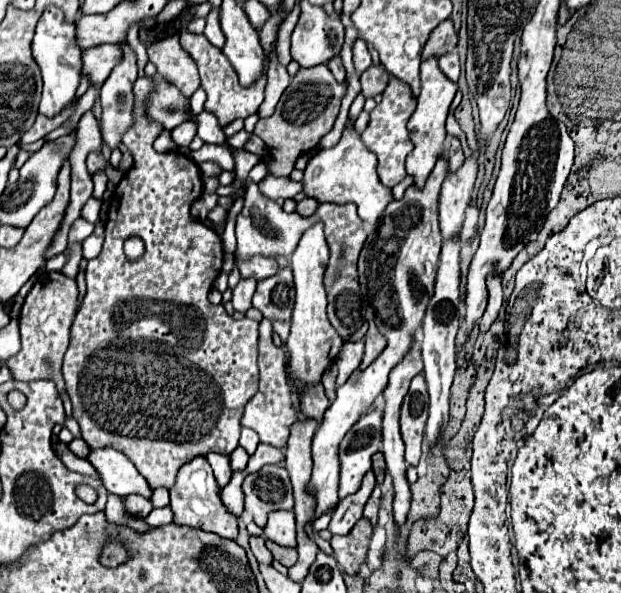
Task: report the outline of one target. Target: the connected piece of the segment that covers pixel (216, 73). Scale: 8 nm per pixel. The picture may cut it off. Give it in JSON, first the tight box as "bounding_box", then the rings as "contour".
{"bounding_box":[181,31,265,127],"contour":[[[181,31],[181,45],[183,49],[195,59],[197,67],[199,67],[199,75],[201,75],[201,87],[205,89],[207,97],[209,97],[209,113],[213,113],[219,121],[221,127],[227,127],[233,119],[241,117],[249,117],[253,113],[257,113],[259,105],[263,103],[263,89],[265,89],[265,79],[259,79],[253,87],[241,87],[237,81],[237,73],[235,69],[231,69],[229,59],[221,53],[221,49],[217,49],[215,45],[211,45],[203,35],[195,35],[189,31]]]}

